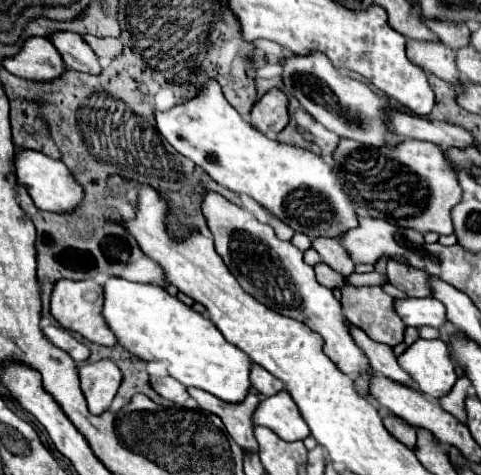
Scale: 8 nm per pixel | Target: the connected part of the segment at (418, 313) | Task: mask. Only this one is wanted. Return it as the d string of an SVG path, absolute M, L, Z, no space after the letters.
M434 297L426 299L398 299L396 311L400 319L410 327L442 327L446 319L446 307Z

